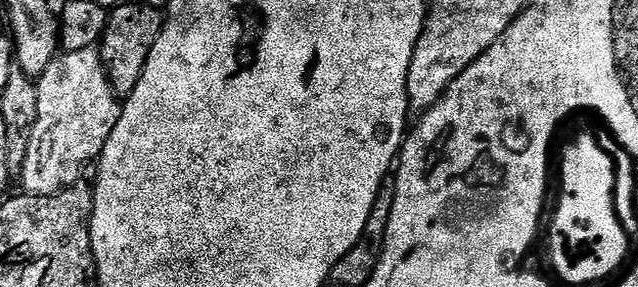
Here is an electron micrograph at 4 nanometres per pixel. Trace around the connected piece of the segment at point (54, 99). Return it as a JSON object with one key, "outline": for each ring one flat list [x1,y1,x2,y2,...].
{"outline":[[96,48,64,52,59,58,52,60,43,75,36,80,38,90,38,118,32,127,30,146,26,154,26,162,20,167,18,179,25,193,29,196,57,196,74,184,81,183,84,167,95,161,104,151,110,134,114,134,114,126,118,126,118,118,122,107,121,97,117,96,104,63]]}

